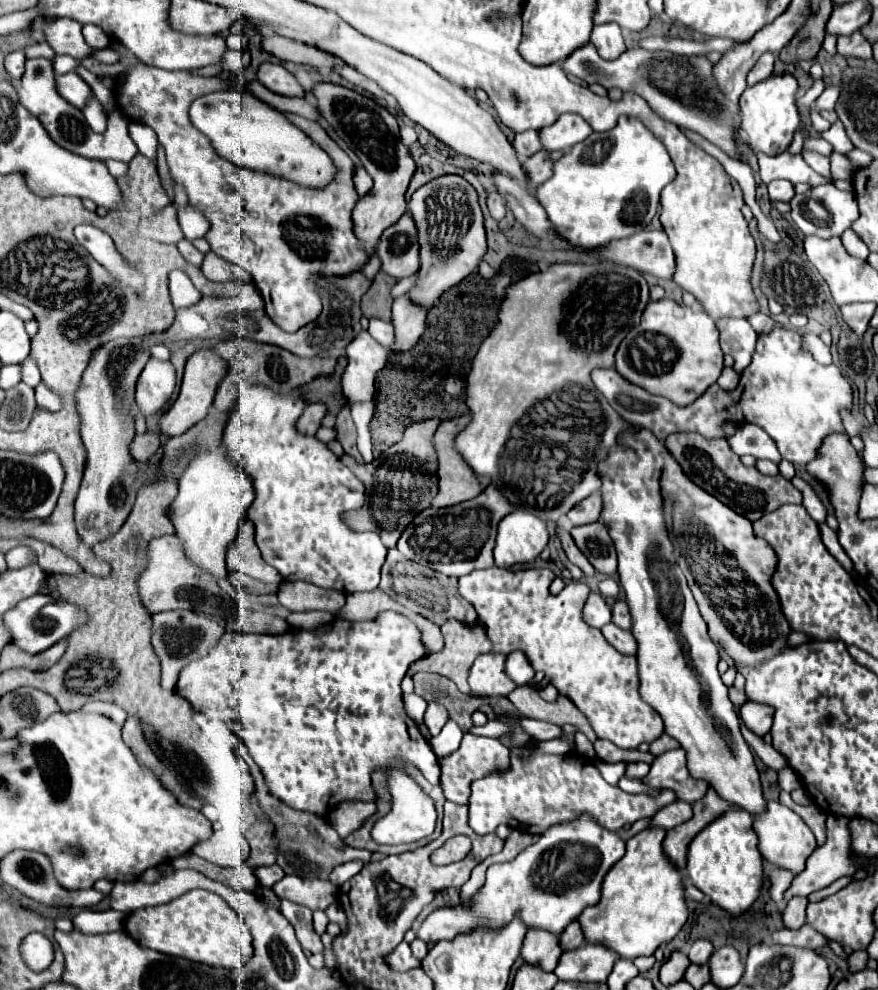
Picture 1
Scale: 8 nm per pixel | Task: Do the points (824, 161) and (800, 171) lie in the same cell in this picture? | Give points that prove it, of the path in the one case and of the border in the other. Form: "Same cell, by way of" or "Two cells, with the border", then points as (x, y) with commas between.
Two cells, with the border (801, 155), (802, 158), (808, 163), (808, 166), (810, 166), (810, 168), (814, 170), (814, 172), (817, 172), (820, 176), (827, 178), (829, 181)

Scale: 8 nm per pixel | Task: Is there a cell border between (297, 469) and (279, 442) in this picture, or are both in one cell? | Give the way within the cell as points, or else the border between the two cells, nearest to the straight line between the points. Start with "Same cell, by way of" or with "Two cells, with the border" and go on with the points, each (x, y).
Same cell, by way of (273, 453)

